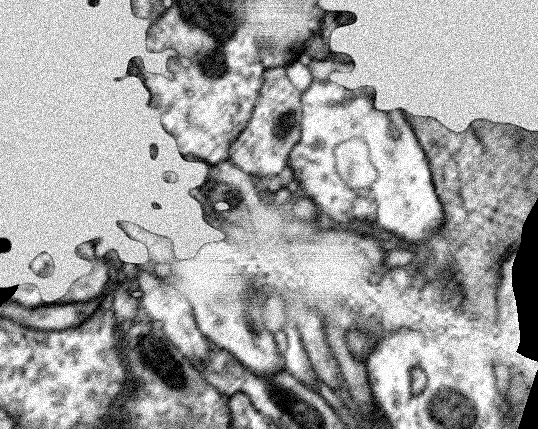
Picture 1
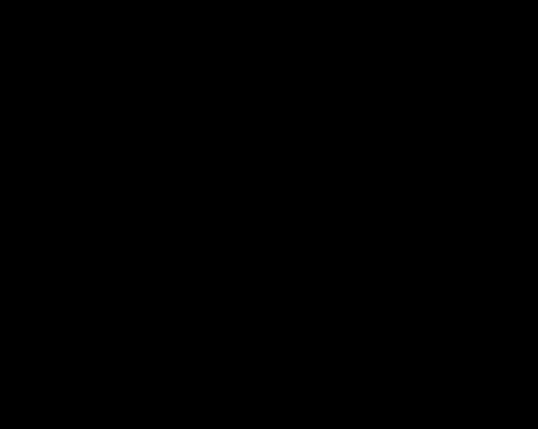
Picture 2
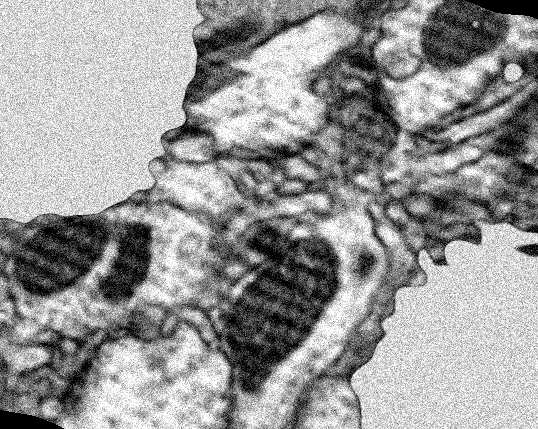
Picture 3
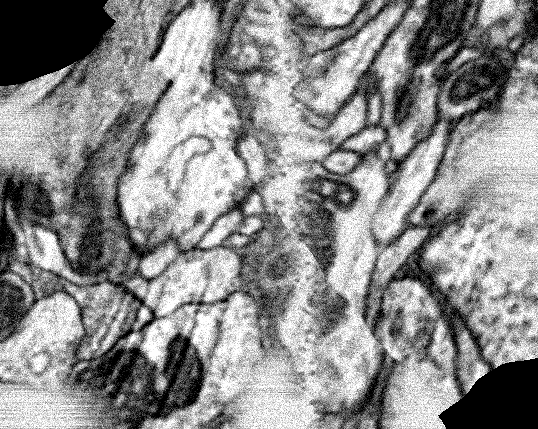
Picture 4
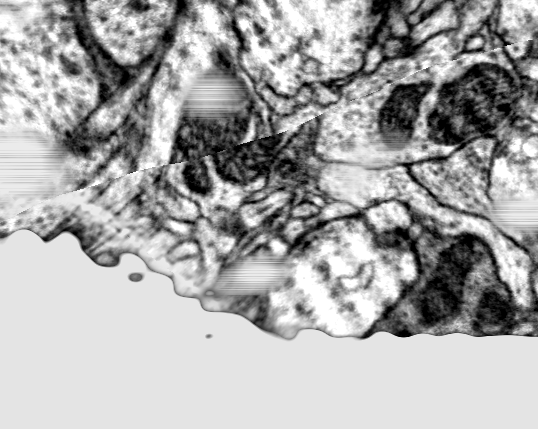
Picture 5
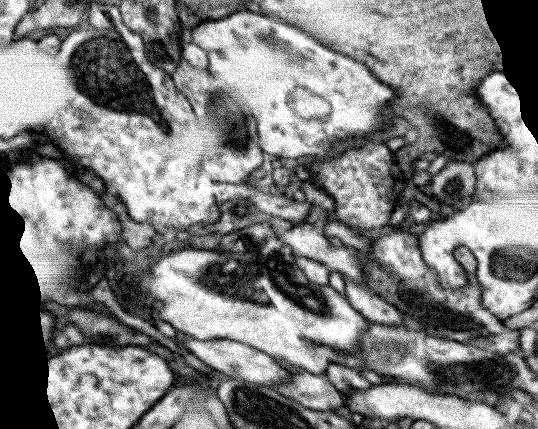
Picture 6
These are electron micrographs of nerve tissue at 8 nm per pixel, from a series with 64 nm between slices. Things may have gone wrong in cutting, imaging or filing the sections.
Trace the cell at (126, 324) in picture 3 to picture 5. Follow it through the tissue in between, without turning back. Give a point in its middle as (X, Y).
(327, 95)

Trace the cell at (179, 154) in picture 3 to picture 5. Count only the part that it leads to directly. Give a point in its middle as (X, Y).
(396, 215)

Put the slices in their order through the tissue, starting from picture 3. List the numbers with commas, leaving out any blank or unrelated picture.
3, 5, 4, 1, 6

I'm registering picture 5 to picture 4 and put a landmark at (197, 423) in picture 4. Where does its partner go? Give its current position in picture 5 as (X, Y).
(355, 85)

